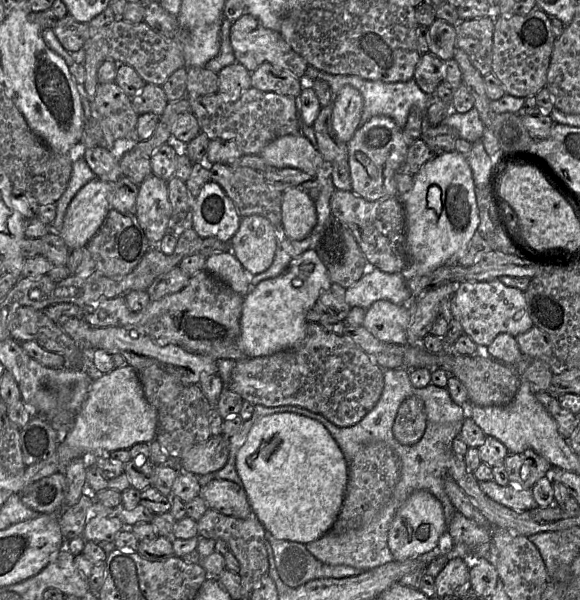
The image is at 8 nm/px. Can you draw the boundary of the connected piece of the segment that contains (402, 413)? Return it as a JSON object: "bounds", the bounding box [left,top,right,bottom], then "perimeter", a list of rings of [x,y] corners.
{"bounds":[393,396,427,444],"perimeter":[[[417,396],[406,398],[399,406],[393,424],[394,438],[401,444],[416,444],[425,432],[427,415],[424,402]]]}

